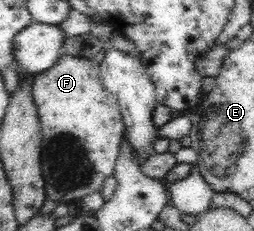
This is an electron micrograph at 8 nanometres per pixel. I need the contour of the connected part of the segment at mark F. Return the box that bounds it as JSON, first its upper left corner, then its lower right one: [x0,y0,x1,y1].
[31,55,125,205]

